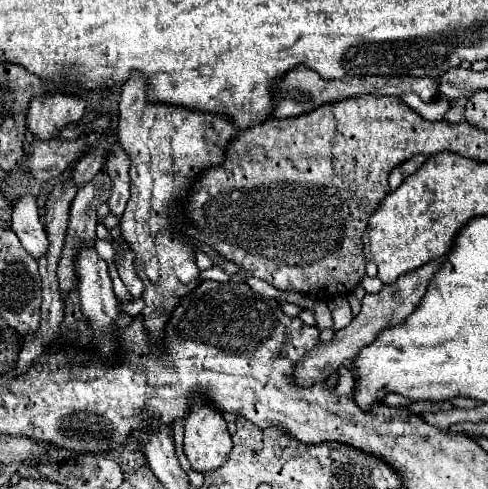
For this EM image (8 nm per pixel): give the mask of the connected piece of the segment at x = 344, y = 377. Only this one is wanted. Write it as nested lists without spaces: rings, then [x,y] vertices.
[[[343,365],[341,369],[339,369],[339,383],[337,383],[337,395],[339,397],[345,397],[345,395],[349,395],[349,393],[353,393],[353,385],[355,385],[355,381],[353,381],[353,375],[351,375],[351,369],[347,367],[347,365]]]

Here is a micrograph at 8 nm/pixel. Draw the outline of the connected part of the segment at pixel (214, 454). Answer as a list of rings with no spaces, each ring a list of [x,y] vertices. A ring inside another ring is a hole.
[[[189,395],[189,413],[185,415],[183,423],[185,423],[185,455],[189,457],[189,463],[195,471],[205,473],[205,471],[213,471],[219,465],[223,465],[229,459],[229,451],[231,451],[231,435],[227,431],[227,421],[223,419],[223,413],[205,397],[197,397],[197,395]]]

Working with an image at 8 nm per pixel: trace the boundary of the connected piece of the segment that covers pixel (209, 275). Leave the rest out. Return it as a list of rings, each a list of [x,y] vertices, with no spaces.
[[[213,266],[210,269],[200,271],[201,280],[215,280],[219,282],[227,282],[231,280],[231,276],[221,270],[217,266]]]

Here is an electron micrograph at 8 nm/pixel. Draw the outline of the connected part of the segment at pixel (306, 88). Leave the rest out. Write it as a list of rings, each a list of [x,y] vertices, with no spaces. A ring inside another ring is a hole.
[[[299,65],[297,69],[289,71],[281,81],[277,81],[273,89],[273,99],[275,99],[275,117],[277,119],[287,119],[287,117],[297,117],[305,115],[325,103],[335,103],[343,101],[355,95],[393,95],[399,97],[403,93],[417,93],[423,101],[433,101],[437,97],[437,79],[431,77],[383,77],[383,75],[371,75],[371,77],[343,77],[343,79],[323,79],[315,71]]]

